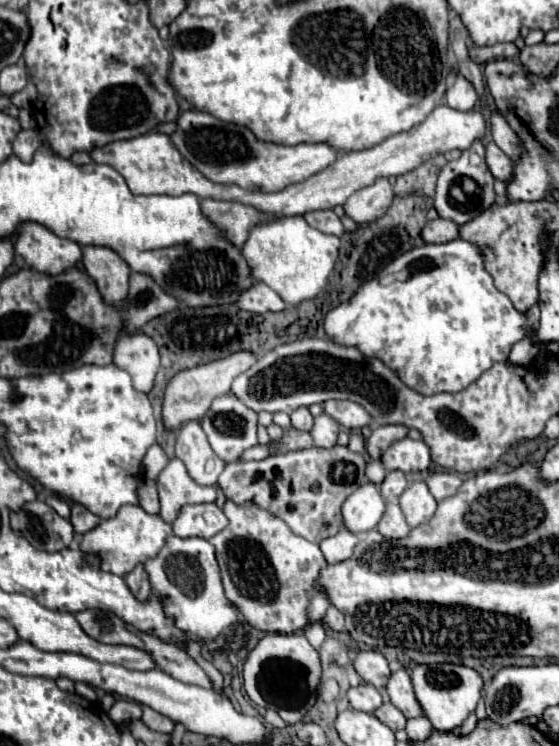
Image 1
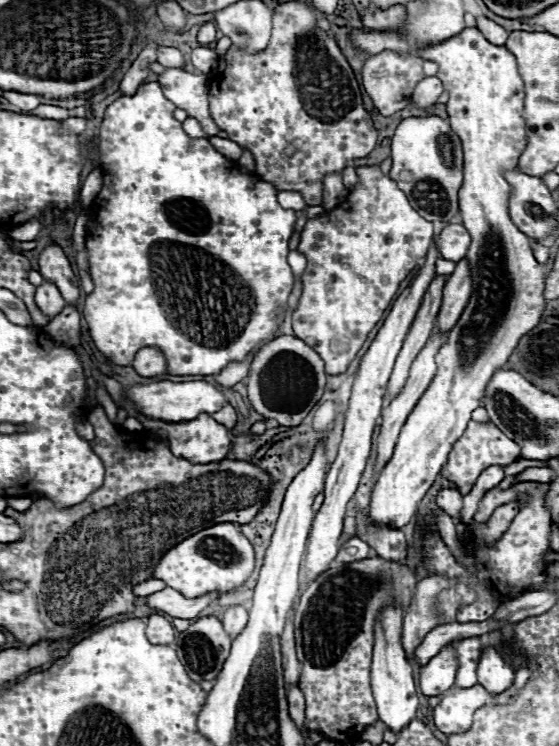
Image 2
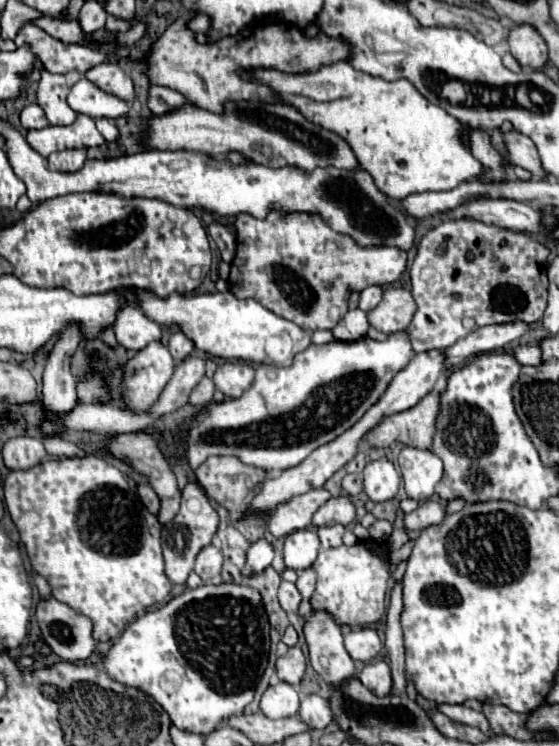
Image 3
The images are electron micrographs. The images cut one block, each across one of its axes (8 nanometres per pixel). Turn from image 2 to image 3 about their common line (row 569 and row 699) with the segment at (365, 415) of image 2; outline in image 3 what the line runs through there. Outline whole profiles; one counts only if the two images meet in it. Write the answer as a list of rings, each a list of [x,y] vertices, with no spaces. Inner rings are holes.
[[[310,694],[302,700],[298,716],[306,724],[310,724],[310,728],[314,728],[314,730],[324,730],[334,720],[334,714],[332,714],[328,700],[318,694]]]

